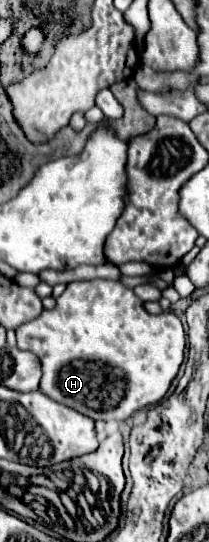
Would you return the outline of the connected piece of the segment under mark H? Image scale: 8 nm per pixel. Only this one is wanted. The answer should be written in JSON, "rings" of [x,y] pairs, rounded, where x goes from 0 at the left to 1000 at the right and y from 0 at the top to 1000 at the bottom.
{"rings":[[[565,518],[335,522],[278,548],[268,570],[201,574],[163,592],[77,603],[86,644],[153,648],[201,670],[191,721],[239,736],[469,777],[603,777],[632,762],[746,747],[813,718],[880,662],[880,603],[833,577],[718,581],[632,533]]]}

